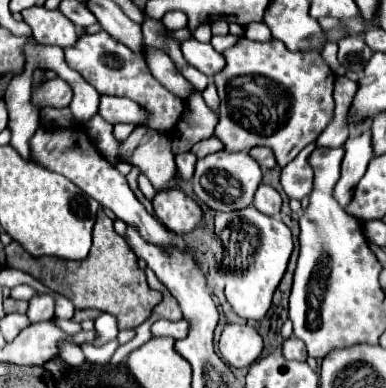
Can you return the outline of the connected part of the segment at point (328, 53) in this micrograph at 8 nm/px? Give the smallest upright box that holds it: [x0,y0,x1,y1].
[320,43,346,75]

